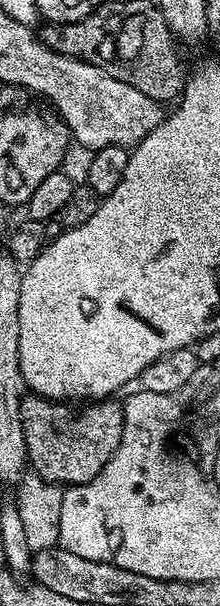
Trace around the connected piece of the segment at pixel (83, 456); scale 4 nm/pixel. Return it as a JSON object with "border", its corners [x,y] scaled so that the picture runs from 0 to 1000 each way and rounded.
{"border":[[[118,652],[100,657],[100,703],[118,726],[118,751],[150,776],[223,794],[259,794],[286,804],[400,797],[500,762],[564,718],[559,663],[536,658],[468,658],[405,665],[336,667],[245,662],[227,655]]]}

